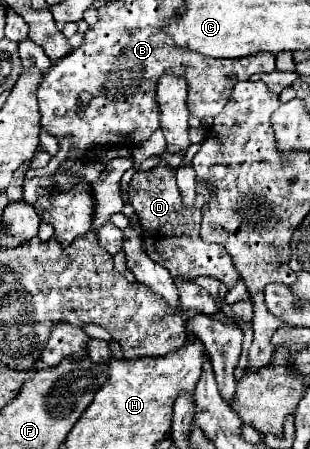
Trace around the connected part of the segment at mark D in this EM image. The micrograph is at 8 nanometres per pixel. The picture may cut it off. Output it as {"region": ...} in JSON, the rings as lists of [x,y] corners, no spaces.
{"region":[[[160,163],[154,169],[138,171],[132,177],[130,189],[128,189],[128,199],[130,199],[130,205],[134,207],[134,211],[138,213],[142,229],[148,229],[142,233],[144,251],[156,263],[166,267],[172,277],[180,275],[186,279],[194,279],[200,275],[212,275],[212,277],[220,279],[226,287],[230,287],[230,283],[234,283],[234,279],[238,279],[240,275],[238,275],[238,269],[232,265],[228,251],[222,245],[204,243],[198,235],[200,221],[202,221],[202,209],[210,201],[210,195],[206,191],[208,185],[210,183],[196,183],[196,191],[198,191],[196,203],[192,207],[186,207],[180,199],[174,167]]]}

